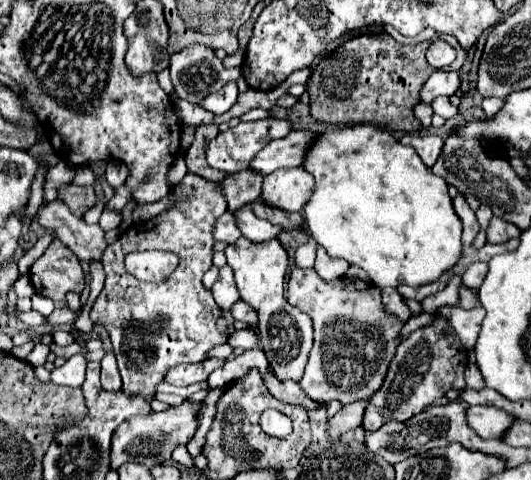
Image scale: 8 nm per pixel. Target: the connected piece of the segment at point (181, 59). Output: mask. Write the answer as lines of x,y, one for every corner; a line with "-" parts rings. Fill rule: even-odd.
193,43
189,47
185,47
185,51
179,51
179,53
173,53
171,55
171,81
173,81
173,87
179,95
179,99
185,99
189,103
195,103
199,105
209,93
215,93
219,91
223,85
227,85
229,81
237,81
239,75
241,75
241,69
235,67
235,69
225,69
221,59
215,55
215,51
211,47
203,47
199,43

